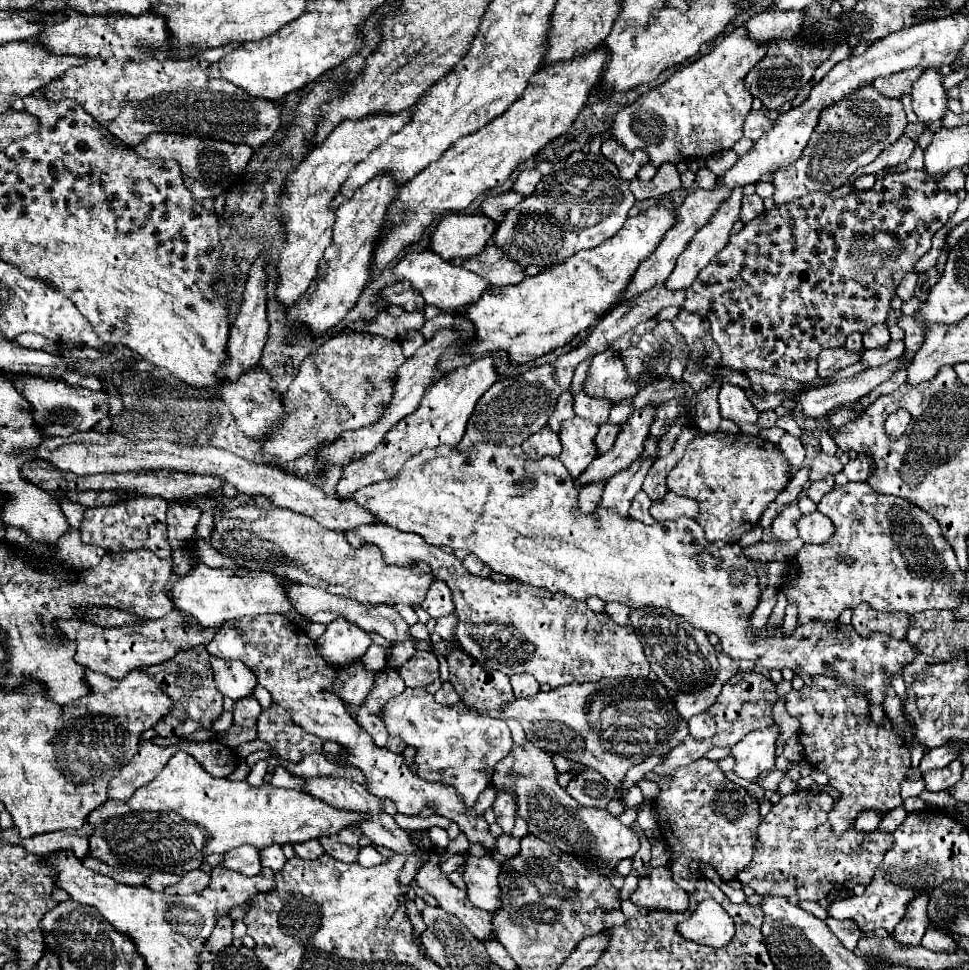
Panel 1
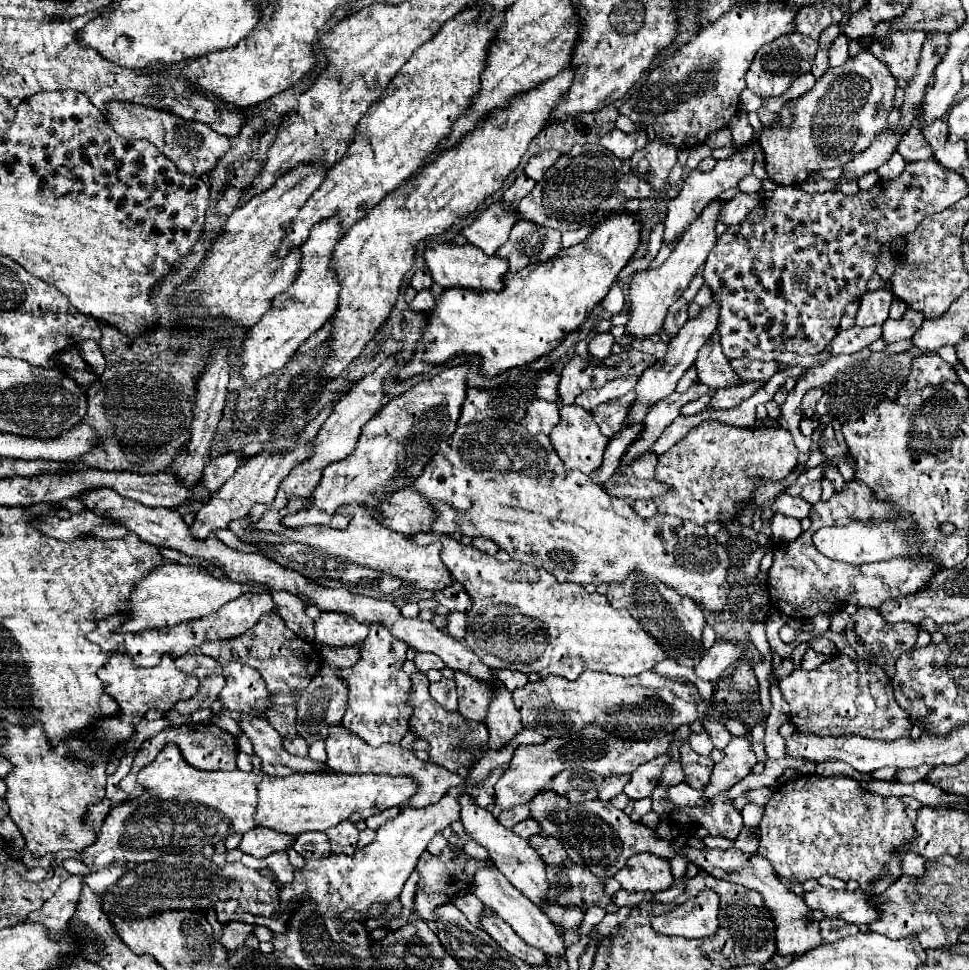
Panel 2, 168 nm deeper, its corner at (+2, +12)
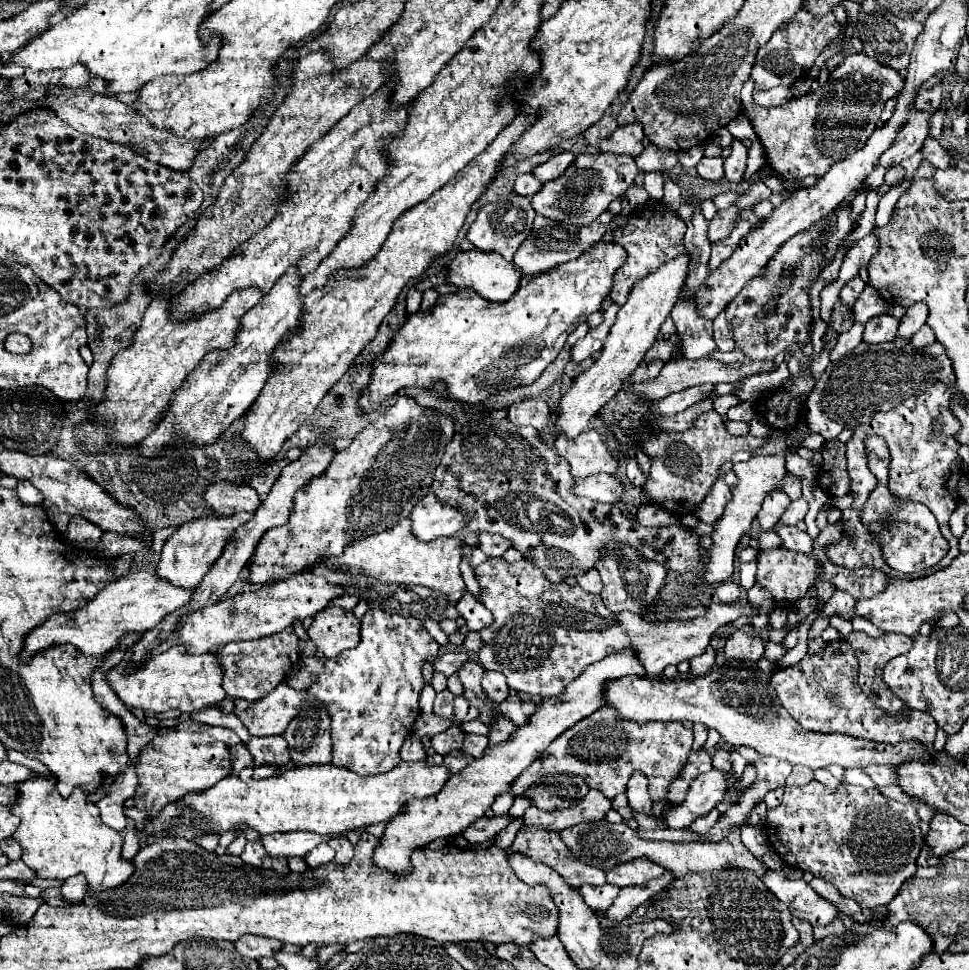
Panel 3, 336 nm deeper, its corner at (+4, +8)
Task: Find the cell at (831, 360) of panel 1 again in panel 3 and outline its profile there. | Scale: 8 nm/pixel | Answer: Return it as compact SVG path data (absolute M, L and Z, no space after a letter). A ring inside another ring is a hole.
M882 313L878 317L872 317L866 323L866 331L864 331L864 343L886 343L886 341L894 341L898 333L898 319L892 317L890 313Z

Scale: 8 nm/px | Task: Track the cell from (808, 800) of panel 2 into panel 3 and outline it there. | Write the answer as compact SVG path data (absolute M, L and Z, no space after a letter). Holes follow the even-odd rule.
M812 781L804 787L790 787L786 785L784 787L784 797L782 797L782 803L774 809L768 811L768 819L766 819L766 831L768 831L768 841L772 843L772 847L776 849L776 853L788 863L788 865L794 865L794 867L800 867L802 871L812 871L814 877L820 877L820 879L826 879L828 883L832 883L840 895L848 897L848 899L854 899L860 909L874 909L878 905L888 905L894 895L898 893L898 889L902 887L902 883L906 879L910 879L914 873L916 873L916 859L924 847L924 841L922 841L922 831L920 831L920 817L916 813L916 807L914 805L880 805L880 791L878 789L870 789L866 791L864 787L854 787L854 785L840 785L838 791L830 791L828 787L824 787L822 783L818 781Z

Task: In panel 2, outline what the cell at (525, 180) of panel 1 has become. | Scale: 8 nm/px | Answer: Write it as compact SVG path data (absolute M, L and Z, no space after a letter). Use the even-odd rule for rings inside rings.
M542 151L542 153L538 153L538 155L532 155L530 161L528 161L528 165L524 167L524 173L526 173L530 179L540 181L542 175L544 175L544 171L546 171L548 167L552 167L558 157L560 157L558 151Z

